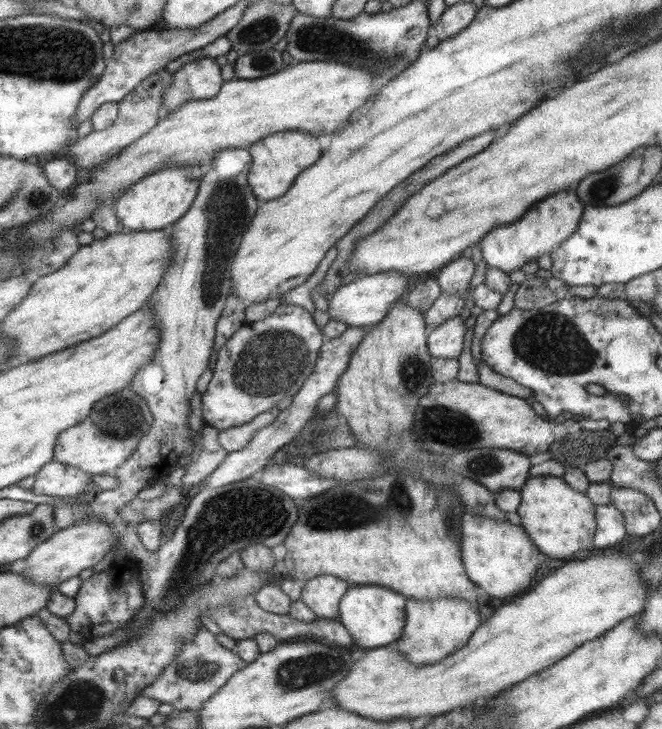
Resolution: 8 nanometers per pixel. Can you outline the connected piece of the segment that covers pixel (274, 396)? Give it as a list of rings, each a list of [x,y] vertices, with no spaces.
[[[281,304],[269,317],[244,324],[219,351],[213,379],[202,399],[205,423],[224,431],[287,404],[316,373],[327,340],[314,314],[304,306]]]

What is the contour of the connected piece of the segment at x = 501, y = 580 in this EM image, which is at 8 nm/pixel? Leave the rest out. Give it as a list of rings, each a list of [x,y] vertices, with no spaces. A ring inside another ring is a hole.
[[[464,512],[462,516],[461,552],[468,578],[476,586],[483,588],[490,596],[503,600],[507,596],[514,595],[515,592],[528,591],[532,577],[540,566],[538,560],[539,549],[531,539],[530,534],[526,532],[526,528],[518,521],[498,520]]]

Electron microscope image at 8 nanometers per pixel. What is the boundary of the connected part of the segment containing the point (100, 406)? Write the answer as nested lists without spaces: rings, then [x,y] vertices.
[[[133,383],[128,388],[98,401],[95,409],[92,411],[92,418],[88,417],[88,420],[82,422],[82,424],[65,430],[60,435],[58,446],[56,446],[55,458],[58,461],[62,461],[62,463],[66,463],[66,465],[82,467],[91,475],[112,474],[136,454],[140,442],[150,432],[154,422],[156,422],[156,415],[152,411],[148,399],[136,391]]]

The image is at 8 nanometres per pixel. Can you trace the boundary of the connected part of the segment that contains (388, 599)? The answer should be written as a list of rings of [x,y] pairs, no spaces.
[[[378,584],[353,585],[341,604],[341,622],[351,630],[358,644],[380,648],[397,642],[403,636],[407,619],[406,596]]]

